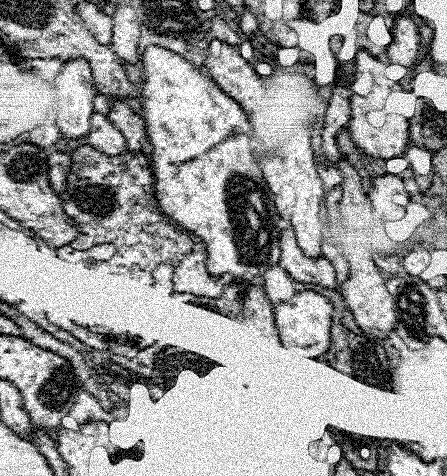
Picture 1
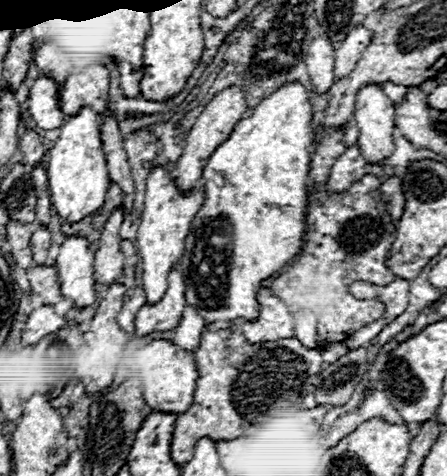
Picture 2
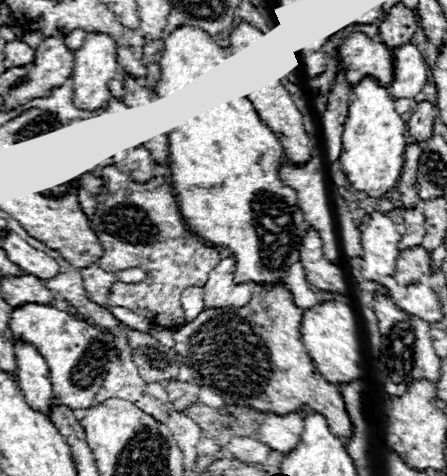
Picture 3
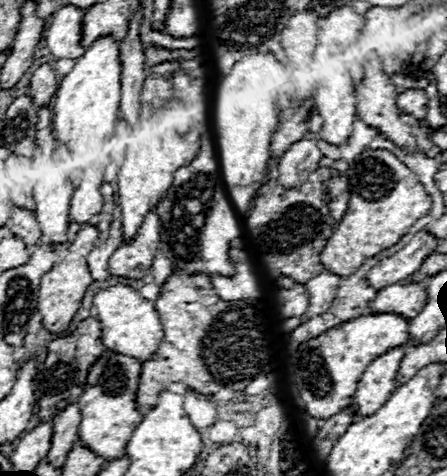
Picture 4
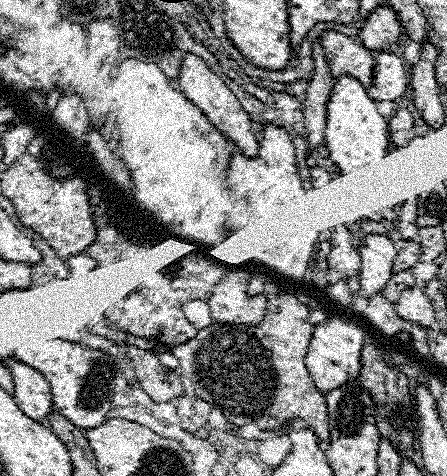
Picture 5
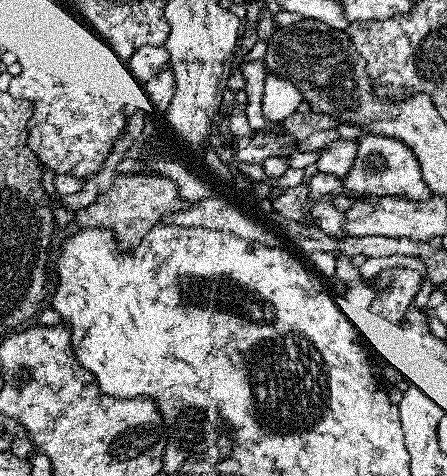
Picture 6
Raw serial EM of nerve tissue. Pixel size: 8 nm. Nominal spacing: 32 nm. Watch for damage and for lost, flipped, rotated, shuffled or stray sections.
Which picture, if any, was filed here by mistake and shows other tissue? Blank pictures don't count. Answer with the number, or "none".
6

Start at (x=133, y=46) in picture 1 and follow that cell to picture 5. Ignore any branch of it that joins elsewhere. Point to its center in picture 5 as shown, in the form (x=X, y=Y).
(x=104, y=41)

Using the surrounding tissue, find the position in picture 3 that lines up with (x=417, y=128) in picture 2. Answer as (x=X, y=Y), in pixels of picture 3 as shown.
(x=46, y=82)

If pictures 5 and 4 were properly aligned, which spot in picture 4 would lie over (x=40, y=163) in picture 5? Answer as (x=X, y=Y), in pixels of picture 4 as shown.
(x=395, y=186)

